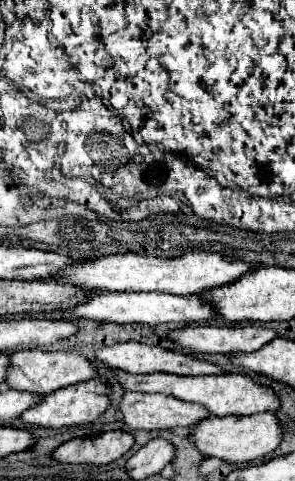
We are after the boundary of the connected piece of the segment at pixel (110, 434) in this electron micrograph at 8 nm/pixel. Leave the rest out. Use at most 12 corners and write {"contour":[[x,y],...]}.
{"contour":[[127,431],[69,439],[53,451],[61,463],[105,465],[135,443]]}

